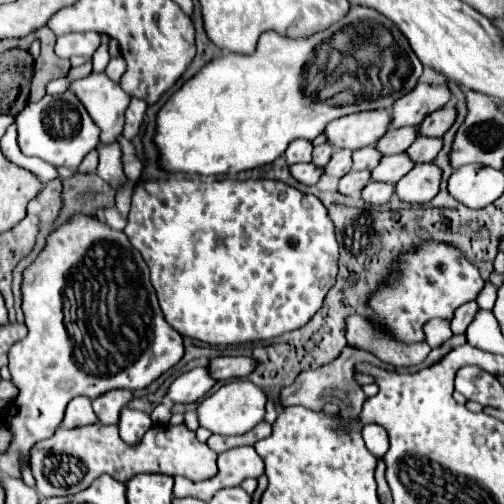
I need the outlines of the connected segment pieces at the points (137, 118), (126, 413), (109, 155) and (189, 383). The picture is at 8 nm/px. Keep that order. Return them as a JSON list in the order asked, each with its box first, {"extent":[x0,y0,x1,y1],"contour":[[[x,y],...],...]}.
[{"extent":[123,98,147,140],"contour":[[[131,98],[129,108],[125,110],[125,128],[123,128],[123,136],[125,136],[127,140],[131,140],[131,138],[139,132],[139,126],[141,126],[141,122],[143,122],[145,110],[147,110],[147,102],[145,102],[145,100]]]},{"extent":[119,406,153,444],"contour":[[[127,406],[121,410],[119,432],[127,444],[135,444],[151,426],[153,426],[153,422],[151,422],[151,416],[147,412],[133,410]]]},{"extent":[97,144,125,182],"contour":[[[99,144],[97,146],[99,152],[99,166],[97,166],[97,174],[105,180],[117,180],[117,182],[125,182],[125,174],[123,174],[123,162],[121,162],[121,146],[119,144]]]},{"extent":[165,367,215,404],"contour":[[[206,367],[193,368],[173,380],[173,384],[169,386],[169,390],[165,394],[165,400],[173,402],[173,404],[175,402],[181,402],[181,404],[197,402],[211,390],[213,384],[215,384],[215,380],[209,378]]]}]

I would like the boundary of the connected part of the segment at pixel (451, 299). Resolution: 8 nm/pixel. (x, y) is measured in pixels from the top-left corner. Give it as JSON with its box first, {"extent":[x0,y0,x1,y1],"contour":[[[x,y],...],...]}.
{"extent":[369,242,485,342],"contour":[[[429,242],[417,252],[403,256],[399,278],[391,282],[391,286],[377,290],[369,304],[373,308],[373,318],[387,324],[399,340],[419,342],[425,338],[421,328],[429,318],[453,318],[455,308],[475,300],[483,284],[485,282],[479,276],[477,266],[467,262],[459,250],[447,244]]]}

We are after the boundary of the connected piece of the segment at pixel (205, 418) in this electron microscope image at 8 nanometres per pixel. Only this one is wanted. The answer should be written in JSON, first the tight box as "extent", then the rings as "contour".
{"extent":[197,378,267,436],"contour":[[[239,378],[227,384],[221,384],[215,392],[205,396],[205,400],[199,402],[197,406],[197,418],[199,418],[199,424],[211,430],[213,434],[239,436],[253,430],[265,418],[265,404],[267,404],[265,392],[261,392],[261,388],[257,388],[253,382]]]}

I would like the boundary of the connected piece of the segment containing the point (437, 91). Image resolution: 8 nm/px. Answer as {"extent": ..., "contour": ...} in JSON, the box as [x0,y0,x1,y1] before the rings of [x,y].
{"extent":[391,84,451,126],"contour":[[[417,84],[409,94],[401,96],[391,110],[391,126],[419,126],[423,118],[439,108],[443,108],[451,98],[447,86],[429,86]]]}

